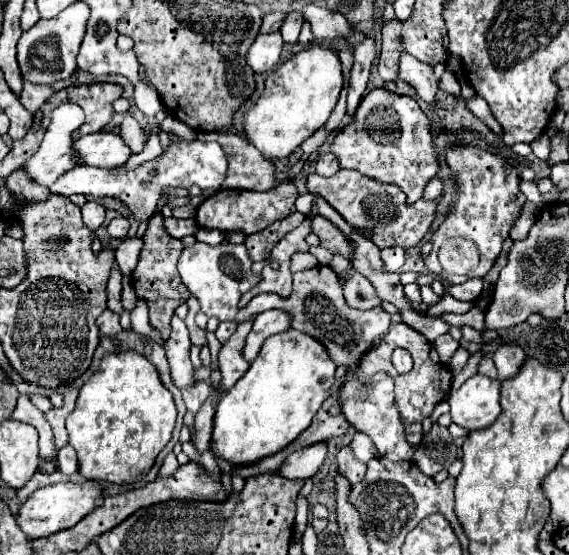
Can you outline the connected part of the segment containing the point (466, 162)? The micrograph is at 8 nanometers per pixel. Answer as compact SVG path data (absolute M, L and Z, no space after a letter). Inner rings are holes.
M452 146L452 148L446 150L446 164L448 164L452 176L456 176L456 184L458 184L456 204L452 208L452 214L448 214L446 222L432 236L434 248L424 258L424 264L426 264L428 272L442 274L452 284L462 284L466 280L482 278L482 276L488 274L488 270L492 268L494 260L502 252L502 240L508 238L508 232L510 232L518 212L522 210L522 204L526 202L526 196L518 188L520 178L518 178L516 166L510 166L504 158L494 156L484 148ZM458 162L460 162L460 166L458 166ZM450 236L464 236L464 238L470 238L470 240L476 242L476 246L480 250L480 264L476 266L476 274L466 274L466 276L444 274L444 270L442 270L442 266L440 266L436 256L438 256L438 248L440 248L442 240L446 240Z

